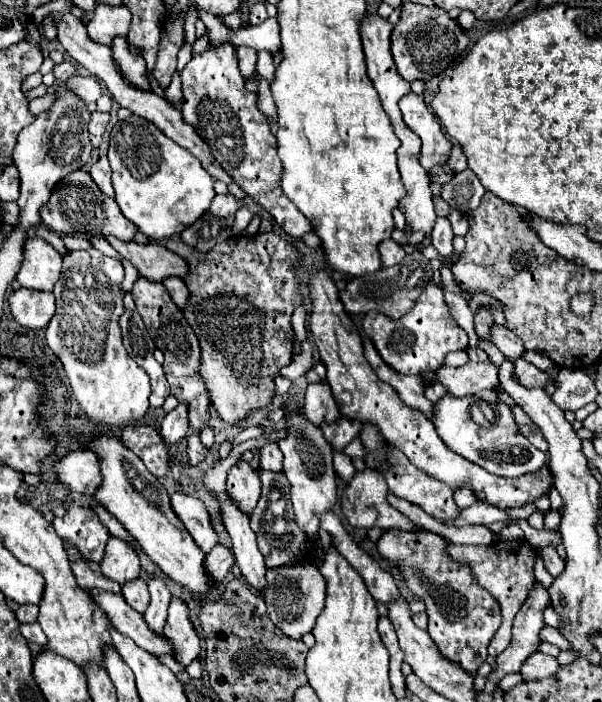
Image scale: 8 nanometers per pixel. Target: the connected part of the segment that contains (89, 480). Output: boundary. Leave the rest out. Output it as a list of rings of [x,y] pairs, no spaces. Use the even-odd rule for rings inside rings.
[[[69,451],[61,461],[55,463],[53,471],[57,473],[57,481],[81,495],[93,495],[101,483],[97,455],[85,461],[85,451]]]

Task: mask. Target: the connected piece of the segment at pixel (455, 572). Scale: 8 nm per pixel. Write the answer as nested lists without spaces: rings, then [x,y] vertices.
[[[385,531],[377,543],[381,557],[385,557],[405,577],[411,593],[425,601],[429,617],[427,631],[437,643],[441,657],[475,677],[477,669],[487,659],[487,645],[501,625],[501,611],[497,601],[477,587],[469,567],[453,563],[449,555],[445,555],[445,547],[447,541],[431,531]]]

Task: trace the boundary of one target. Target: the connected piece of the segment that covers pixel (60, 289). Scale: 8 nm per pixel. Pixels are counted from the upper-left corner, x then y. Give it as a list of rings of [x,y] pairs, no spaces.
[[[97,249],[69,251],[63,257],[63,271],[53,287],[53,295],[57,297],[57,311],[45,329],[49,349],[59,357],[73,387],[75,399],[81,409],[89,415],[93,423],[99,425],[129,425],[145,417],[149,409],[149,377],[143,367],[139,367],[123,347],[119,317],[123,315],[123,265],[119,259],[105,257]]]

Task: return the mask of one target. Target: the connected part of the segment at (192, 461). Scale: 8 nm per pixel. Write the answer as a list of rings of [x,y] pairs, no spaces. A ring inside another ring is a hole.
[[[189,433],[187,437],[187,455],[189,455],[189,465],[196,466],[207,459],[209,449],[205,449],[205,445],[199,439],[199,433]]]

